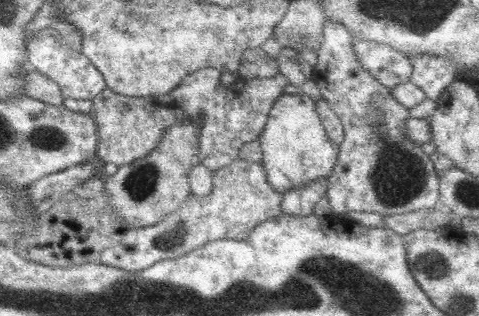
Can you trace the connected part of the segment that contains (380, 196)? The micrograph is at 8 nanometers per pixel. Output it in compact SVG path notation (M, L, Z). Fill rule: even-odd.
M326 20L322 48L318 54L320 63L314 66L316 81L323 98L329 103L343 123L345 136L339 146L339 160L328 179L326 196L333 215L350 212L375 212L381 215L400 215L409 212L432 212L440 202L440 176L435 172L433 161L415 141L405 135L405 121L411 117L409 109L421 104L426 94L410 80L390 89L383 86L365 70L351 44L353 38L343 23Z

